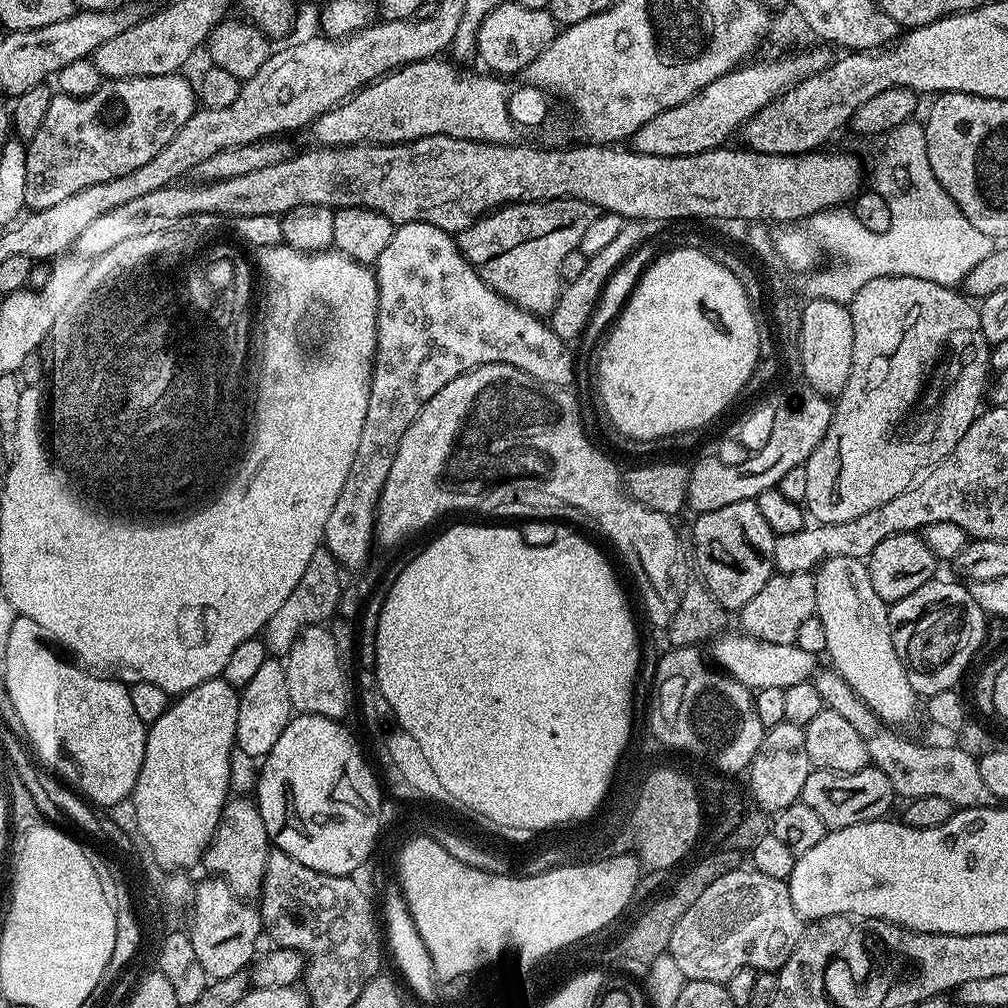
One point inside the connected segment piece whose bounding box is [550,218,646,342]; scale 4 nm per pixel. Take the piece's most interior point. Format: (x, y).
(578, 297)

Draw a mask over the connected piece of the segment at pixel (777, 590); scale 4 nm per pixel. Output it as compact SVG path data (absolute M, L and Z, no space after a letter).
M781 572L774 574L746 602L746 606L739 609L740 624L745 633L753 636L755 640L770 642L771 644L794 644L798 634L798 626L806 622L816 614L816 577L812 572L799 572L798 574L786 574Z

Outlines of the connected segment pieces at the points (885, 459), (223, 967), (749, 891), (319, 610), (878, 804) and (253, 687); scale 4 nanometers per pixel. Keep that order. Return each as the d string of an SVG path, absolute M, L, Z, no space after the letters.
M883 276L866 282L862 286L862 290L858 290L858 294L854 294L850 307L854 322L850 378L835 401L832 421L826 434L803 465L807 479L804 504L807 515L811 519L813 516L816 519L813 521L817 525L841 524L850 522L854 518L862 518L862 514L866 514L870 510L878 510L878 506L882 506L882 502L890 502L890 498L898 498L898 494L913 487L921 476L938 467L948 457L950 450L954 450L954 446L958 446L962 434L966 434L966 430L970 430L970 426L976 421L982 408L980 399L983 396L985 399L986 389L990 384L990 345L982 334L980 313L977 305L967 295L957 291L955 287L938 282L926 282L926 278L914 278L913 276Z
M207 878L195 885L190 897L192 908L192 928L190 935L194 942L194 954L202 962L209 981L225 980L241 975L251 965L257 955L256 939L262 936L260 913L251 903L245 902L230 890L225 880Z
M739 870L718 878L700 897L699 904L685 916L671 939L668 949L683 968L685 981L718 980L727 982L730 974L739 968L755 968L757 970L778 970L790 958L796 944L804 937L806 921L794 910L794 902L790 902L790 890L785 881L778 878L766 878L766 874L755 870Z
M317 550L314 558L310 558L306 572L302 574L302 578L298 578L298 586L294 586L290 598L282 602L281 608L270 618L263 630L264 646L273 657L280 658L287 654L301 630L307 628L309 624L323 625L335 616L342 587L340 572L342 573L341 565L336 563L327 550Z
M875 766L857 772L831 772L825 768L815 769L802 785L799 803L810 806L818 818L822 818L825 829L858 826L858 822L870 822L887 817L892 808L894 793L890 778Z
M276 658L262 662L254 678L250 678L250 682L246 682L246 686L239 689L239 694L236 748L248 756L268 756L270 750L274 750L274 742L278 742L282 730L286 730L294 715L290 690L286 690L286 670L283 663Z

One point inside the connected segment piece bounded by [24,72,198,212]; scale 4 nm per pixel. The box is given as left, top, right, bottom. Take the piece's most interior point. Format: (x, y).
(83, 140)

